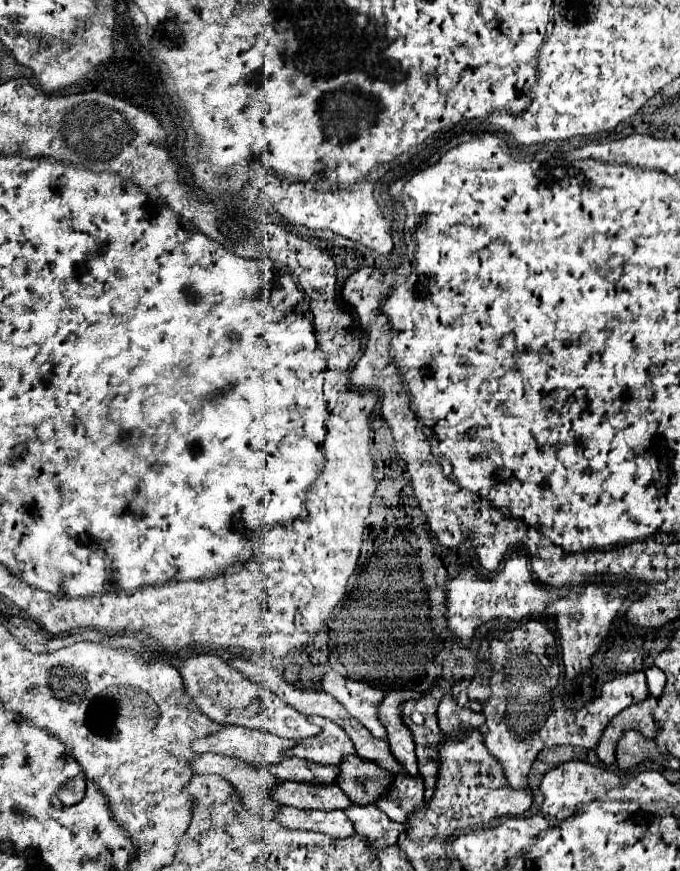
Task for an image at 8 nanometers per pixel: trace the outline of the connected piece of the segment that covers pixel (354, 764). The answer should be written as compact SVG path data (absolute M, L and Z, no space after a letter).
M356 754L344 756L338 764L338 770L338 786L356 804L374 804L376 798L382 796L392 782L392 774L388 774L382 766Z

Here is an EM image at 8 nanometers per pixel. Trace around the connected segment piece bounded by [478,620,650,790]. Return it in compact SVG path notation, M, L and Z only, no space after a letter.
M528 620L524 626L508 628L506 634L498 632L492 638L488 660L492 666L492 694L482 708L486 722L478 730L484 736L484 746L502 764L504 774L514 788L528 790L528 782L524 776L528 774L532 760L538 756L538 752L556 744L594 748L610 718L650 696L646 676L642 670L638 670L630 674L618 674L616 678L604 682L600 694L588 700L581 709L569 710L564 702L559 702L559 698L552 698L554 702L550 702L550 688L546 688L548 682L544 682L544 676L552 676L556 680L556 696L562 696L558 692L560 670L556 662L558 652L554 652L554 648L554 634L540 620Z

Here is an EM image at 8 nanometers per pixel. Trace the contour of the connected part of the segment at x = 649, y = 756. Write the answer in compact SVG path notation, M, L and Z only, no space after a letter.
M628 730L616 744L616 766L620 770L632 770L642 760L662 762L660 746L652 738L644 738L638 730Z

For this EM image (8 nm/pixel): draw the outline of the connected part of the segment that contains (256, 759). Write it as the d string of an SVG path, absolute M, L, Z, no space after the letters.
M226 726L214 734L194 740L192 752L216 752L244 762L270 766L284 758L284 750L294 746L296 740L284 740L268 730L250 730L244 726Z

